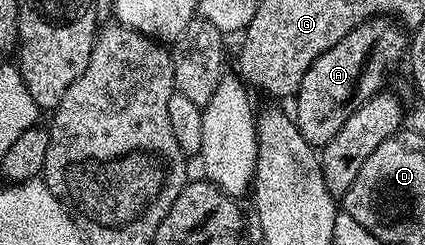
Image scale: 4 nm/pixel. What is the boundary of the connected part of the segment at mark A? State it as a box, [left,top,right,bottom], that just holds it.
[292,16,407,148]

